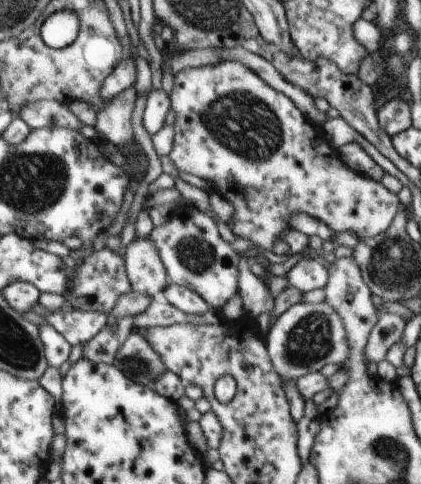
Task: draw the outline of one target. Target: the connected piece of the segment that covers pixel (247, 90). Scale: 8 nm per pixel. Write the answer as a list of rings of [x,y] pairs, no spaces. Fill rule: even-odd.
[[[223,60],[220,64],[185,68],[174,77],[169,96],[171,109],[176,112],[172,126],[175,140],[169,156],[180,172],[199,176],[217,190],[232,190],[236,184],[242,190],[264,190],[250,194],[242,190],[216,192],[233,204],[234,216],[227,223],[238,238],[250,240],[252,246],[272,250],[275,243],[282,240],[282,234],[293,229],[288,220],[298,213],[320,220],[332,230],[356,234],[359,239],[380,235],[392,226],[401,202],[398,194],[386,188],[381,181],[366,179],[350,170],[328,139],[316,138],[316,130],[306,122],[290,97],[270,88],[248,66]],[[246,194],[250,196],[248,200],[244,200]]]

